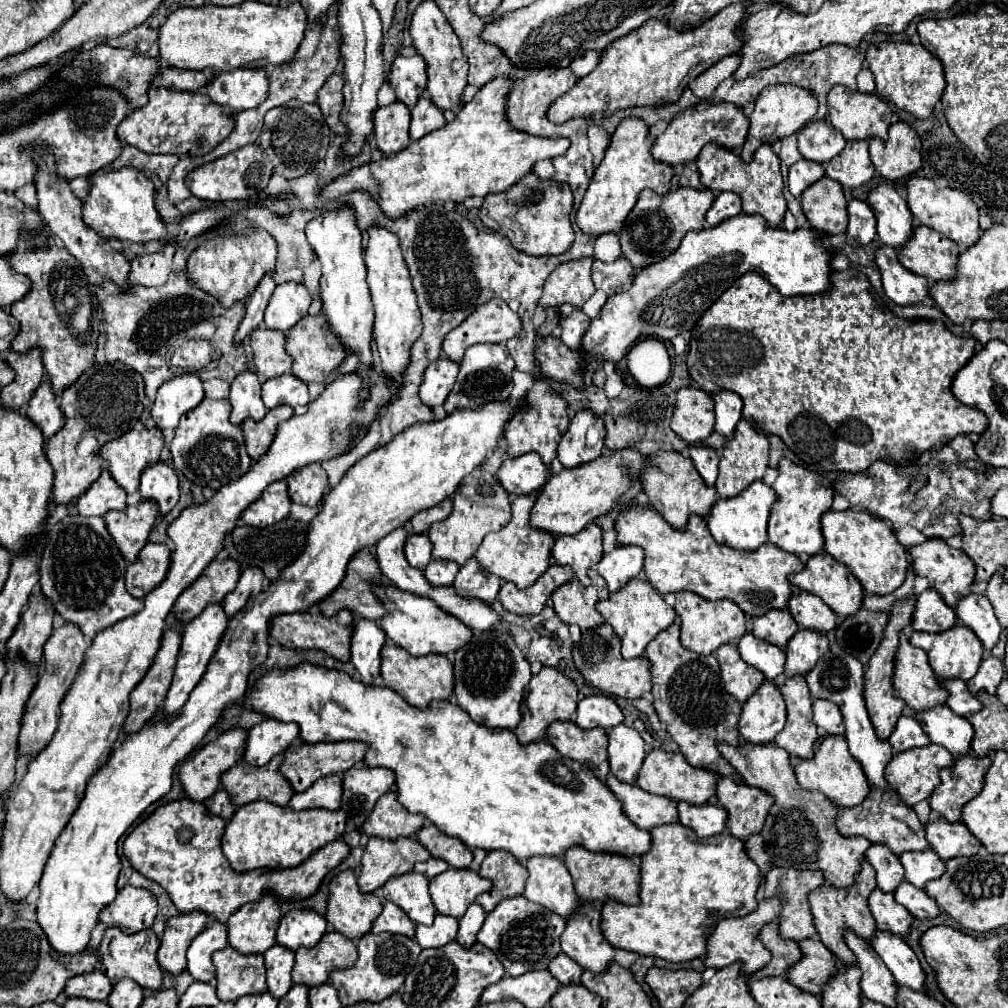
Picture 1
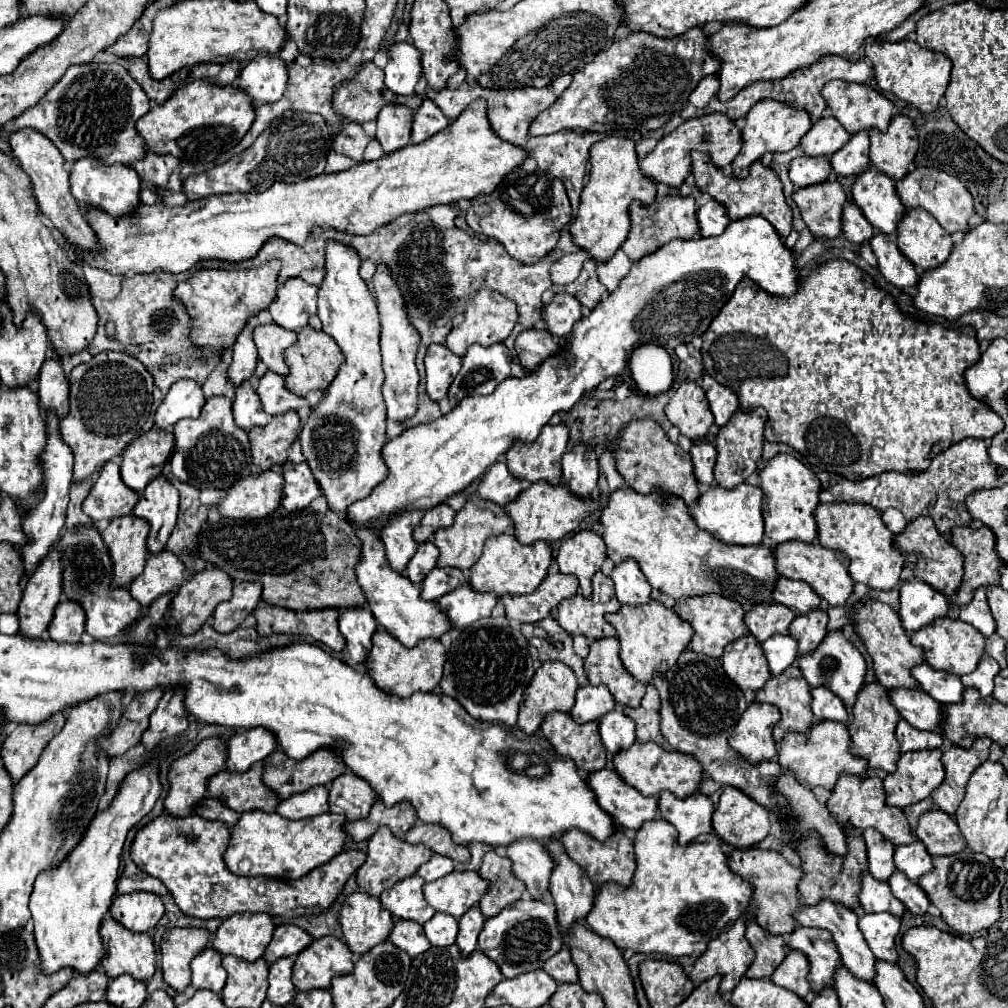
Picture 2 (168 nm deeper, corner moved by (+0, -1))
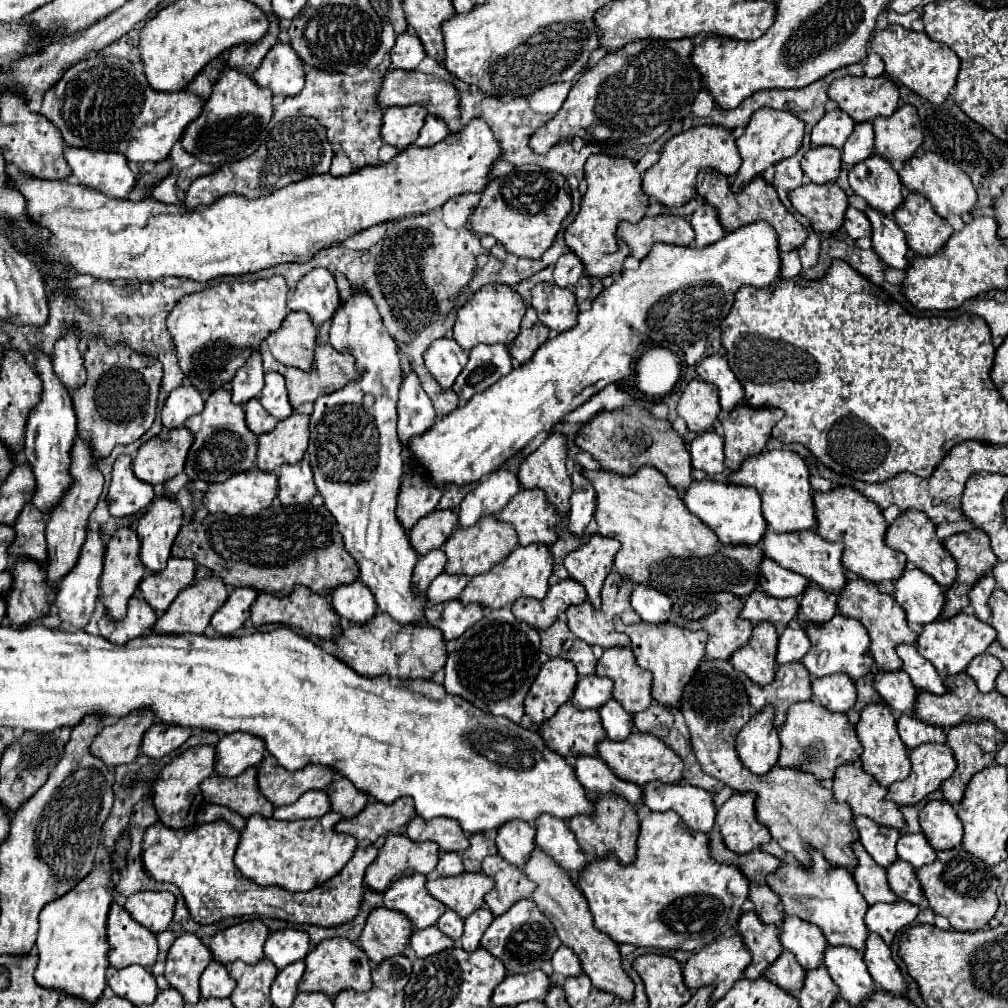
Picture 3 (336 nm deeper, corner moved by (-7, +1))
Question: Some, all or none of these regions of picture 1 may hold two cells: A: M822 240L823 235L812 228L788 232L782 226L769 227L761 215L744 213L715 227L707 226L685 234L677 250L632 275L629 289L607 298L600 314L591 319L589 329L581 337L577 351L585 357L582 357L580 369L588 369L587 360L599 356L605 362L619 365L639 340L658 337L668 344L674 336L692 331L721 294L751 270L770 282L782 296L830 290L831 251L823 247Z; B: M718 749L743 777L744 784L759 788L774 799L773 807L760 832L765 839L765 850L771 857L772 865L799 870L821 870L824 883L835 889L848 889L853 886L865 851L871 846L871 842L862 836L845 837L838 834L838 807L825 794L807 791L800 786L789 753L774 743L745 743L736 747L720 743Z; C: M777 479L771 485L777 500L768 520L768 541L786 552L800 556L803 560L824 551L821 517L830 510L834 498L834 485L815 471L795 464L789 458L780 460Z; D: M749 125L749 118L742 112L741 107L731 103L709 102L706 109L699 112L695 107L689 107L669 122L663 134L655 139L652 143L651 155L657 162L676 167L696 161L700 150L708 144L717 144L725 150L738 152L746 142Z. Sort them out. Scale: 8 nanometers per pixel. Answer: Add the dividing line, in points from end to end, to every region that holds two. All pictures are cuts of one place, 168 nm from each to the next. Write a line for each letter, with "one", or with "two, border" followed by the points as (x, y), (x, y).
A: one
B: one
C: one
D: one

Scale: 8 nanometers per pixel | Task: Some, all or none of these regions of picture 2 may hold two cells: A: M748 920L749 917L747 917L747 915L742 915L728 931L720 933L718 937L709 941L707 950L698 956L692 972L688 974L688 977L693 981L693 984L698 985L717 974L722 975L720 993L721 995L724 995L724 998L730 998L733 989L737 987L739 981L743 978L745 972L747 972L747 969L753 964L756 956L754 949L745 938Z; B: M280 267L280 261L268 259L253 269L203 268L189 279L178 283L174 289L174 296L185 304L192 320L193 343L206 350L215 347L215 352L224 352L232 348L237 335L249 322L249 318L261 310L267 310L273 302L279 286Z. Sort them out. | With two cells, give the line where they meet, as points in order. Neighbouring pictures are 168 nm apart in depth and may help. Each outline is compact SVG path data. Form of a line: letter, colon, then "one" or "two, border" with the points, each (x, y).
A: one
B: one

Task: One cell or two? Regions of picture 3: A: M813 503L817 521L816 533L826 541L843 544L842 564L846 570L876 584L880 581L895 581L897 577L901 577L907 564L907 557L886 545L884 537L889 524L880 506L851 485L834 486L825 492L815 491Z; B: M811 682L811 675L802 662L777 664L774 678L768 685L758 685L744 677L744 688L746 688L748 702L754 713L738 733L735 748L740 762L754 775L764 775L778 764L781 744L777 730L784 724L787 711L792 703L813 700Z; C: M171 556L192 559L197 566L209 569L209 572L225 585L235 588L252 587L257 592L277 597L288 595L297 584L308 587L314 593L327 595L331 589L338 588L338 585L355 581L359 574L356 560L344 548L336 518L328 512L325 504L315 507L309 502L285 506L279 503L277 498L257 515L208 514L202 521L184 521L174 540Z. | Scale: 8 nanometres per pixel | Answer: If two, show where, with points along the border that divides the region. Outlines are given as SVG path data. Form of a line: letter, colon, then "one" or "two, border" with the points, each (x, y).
A: one
B: two, border (754, 712), (769, 705), (773, 709), (772, 724), (776, 730)
C: one

